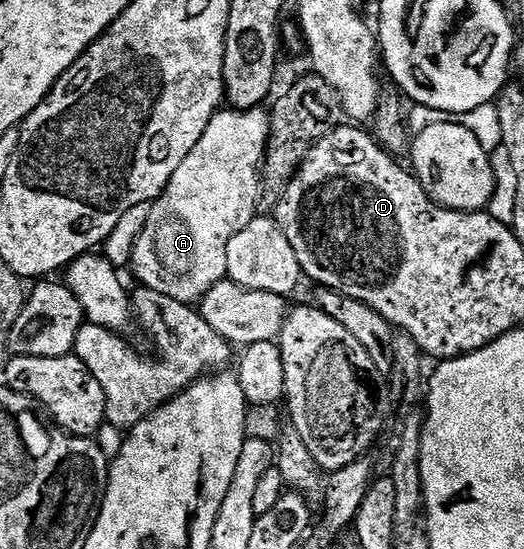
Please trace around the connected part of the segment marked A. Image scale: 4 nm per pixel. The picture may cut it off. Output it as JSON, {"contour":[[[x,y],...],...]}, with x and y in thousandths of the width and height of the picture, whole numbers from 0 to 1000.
{"contour":[[[502,193],[489,195],[483,202],[420,199],[405,211],[401,228],[393,228],[393,242],[385,242],[378,264],[370,264],[370,271],[363,271],[355,293],[347,293],[347,301],[340,301],[332,322],[324,322],[324,330],[317,337],[313,350],[288,372],[282,403],[260,441],[260,452],[252,463],[248,494],[260,499],[260,508],[271,521],[284,523],[284,532],[290,537],[309,537],[315,545],[330,545],[342,552],[374,556],[380,554],[393,532],[410,515],[420,515],[431,506],[435,499],[435,492],[431,490],[431,454],[445,432],[454,424],[462,424],[462,417],[469,417],[469,410],[477,410],[477,403],[490,397],[492,384],[489,384],[489,375],[498,375],[500,370],[500,306],[504,301],[504,279],[511,271],[511,253],[517,242],[519,220],[513,204]]]}

